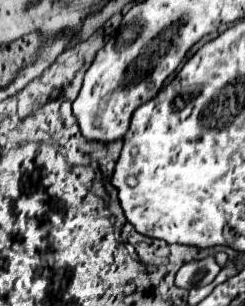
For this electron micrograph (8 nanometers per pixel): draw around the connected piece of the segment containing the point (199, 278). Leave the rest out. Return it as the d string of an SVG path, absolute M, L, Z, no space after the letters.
M205 257L205 259L199 259L199 261L189 261L189 263L185 263L177 271L175 283L177 283L177 287L185 287L185 289L209 285L217 277L219 271L221 271L221 267L217 265L215 257Z

